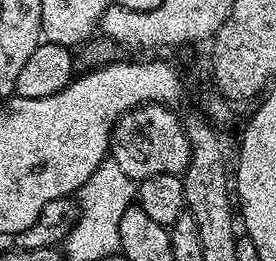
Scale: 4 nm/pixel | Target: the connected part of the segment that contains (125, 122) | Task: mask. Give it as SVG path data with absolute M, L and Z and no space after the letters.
M150 103L129 109L118 117L109 134L109 153L115 163L119 163L119 171L127 175L134 183L140 183L151 175L167 175L168 173L184 174L189 165L189 140L185 134L184 124L173 114L172 108Z

